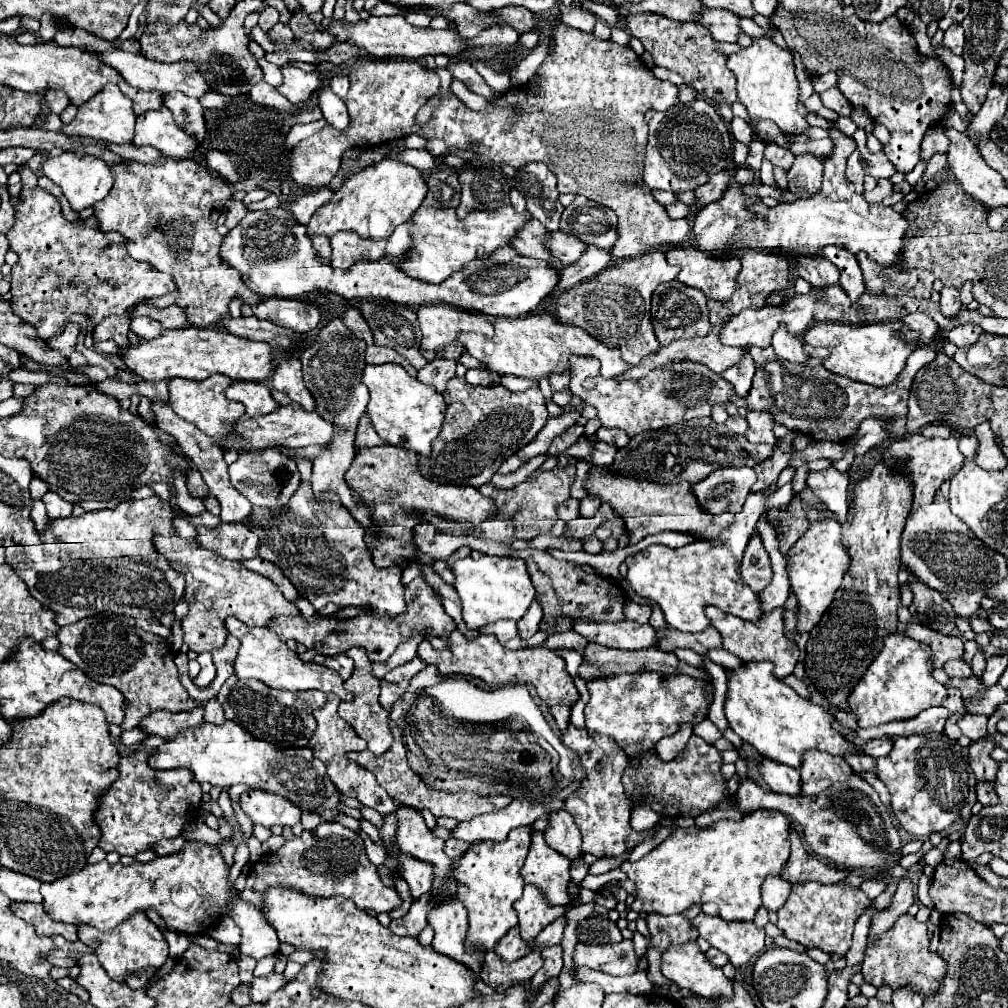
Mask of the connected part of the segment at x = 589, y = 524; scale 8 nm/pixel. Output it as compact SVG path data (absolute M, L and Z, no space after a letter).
M596 517L592 519L574 519L574 521L568 521L568 531L564 535L572 535L572 537L578 537L578 539L586 539L594 533L594 529L600 525L600 521L596 521Z

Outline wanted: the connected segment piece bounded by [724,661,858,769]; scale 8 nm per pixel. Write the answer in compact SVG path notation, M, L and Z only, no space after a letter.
M744 663L728 681L724 713L730 727L764 757L800 769L806 751L826 751L830 755L856 755L856 747L848 743L836 729L836 717L810 699L800 697L792 687L772 675L772 663Z

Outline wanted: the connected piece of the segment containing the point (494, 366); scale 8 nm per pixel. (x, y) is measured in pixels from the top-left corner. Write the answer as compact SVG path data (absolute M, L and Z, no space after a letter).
M540 313L530 315L524 319L498 319L494 321L496 335L492 341L488 341L484 335L478 333L464 333L460 337L460 343L466 347L466 351L476 357L480 363L486 365L488 371L494 371L498 375L516 375L532 381L540 381L542 377L550 377L556 373L568 373L570 371L570 357L594 357L602 365L602 377L614 379L628 371L632 365L626 363L620 355L620 349L610 349L598 339L584 333L584 329L576 329L574 325L560 325L552 315Z

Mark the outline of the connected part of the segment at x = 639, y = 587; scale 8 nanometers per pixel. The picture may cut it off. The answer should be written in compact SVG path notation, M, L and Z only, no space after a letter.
M770 485L764 491L750 493L744 503L744 509L736 515L732 529L728 529L728 533L724 533L720 541L696 539L680 549L670 549L666 545L650 545L648 549L626 557L628 563L626 577L632 589L640 597L656 601L668 625L686 633L700 633L710 627L710 619L704 613L708 605L714 605L726 613L732 613L752 623L760 621L760 617L764 615L762 601L758 593L754 593L750 585L742 581L738 569L744 549L756 529L756 521L766 511L766 501L774 493L776 493L776 485Z

